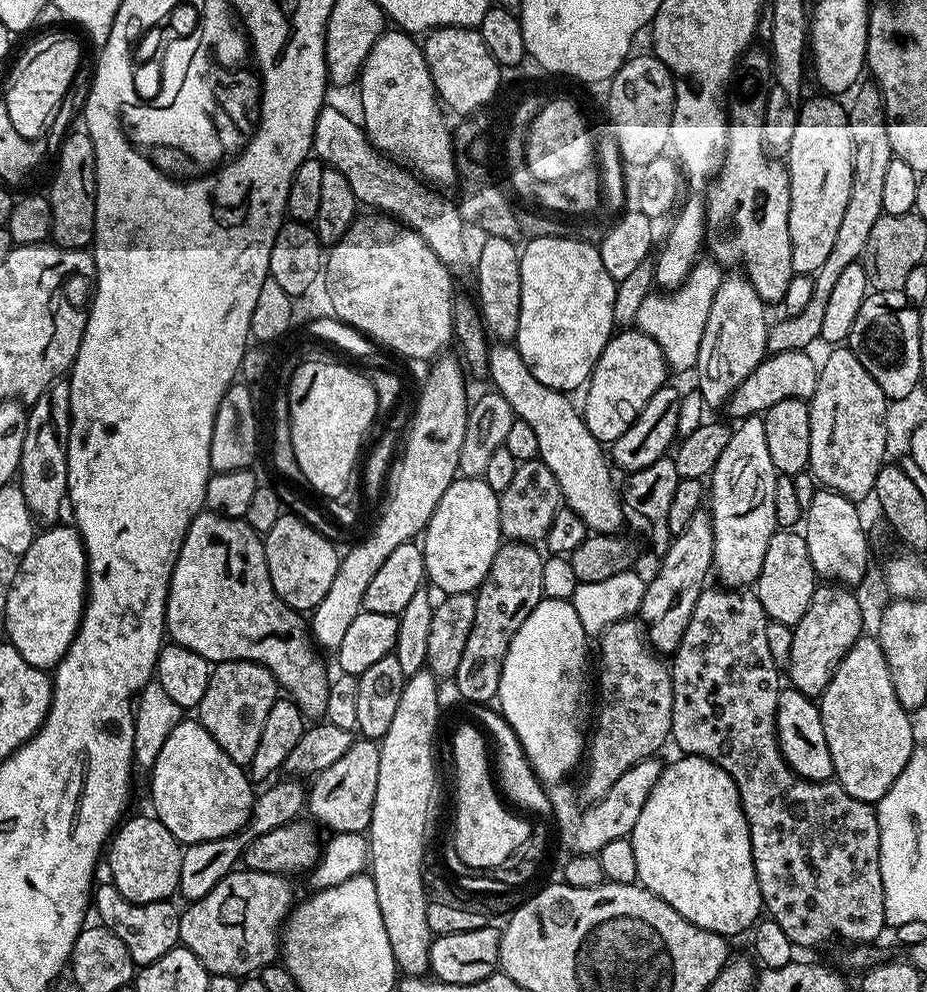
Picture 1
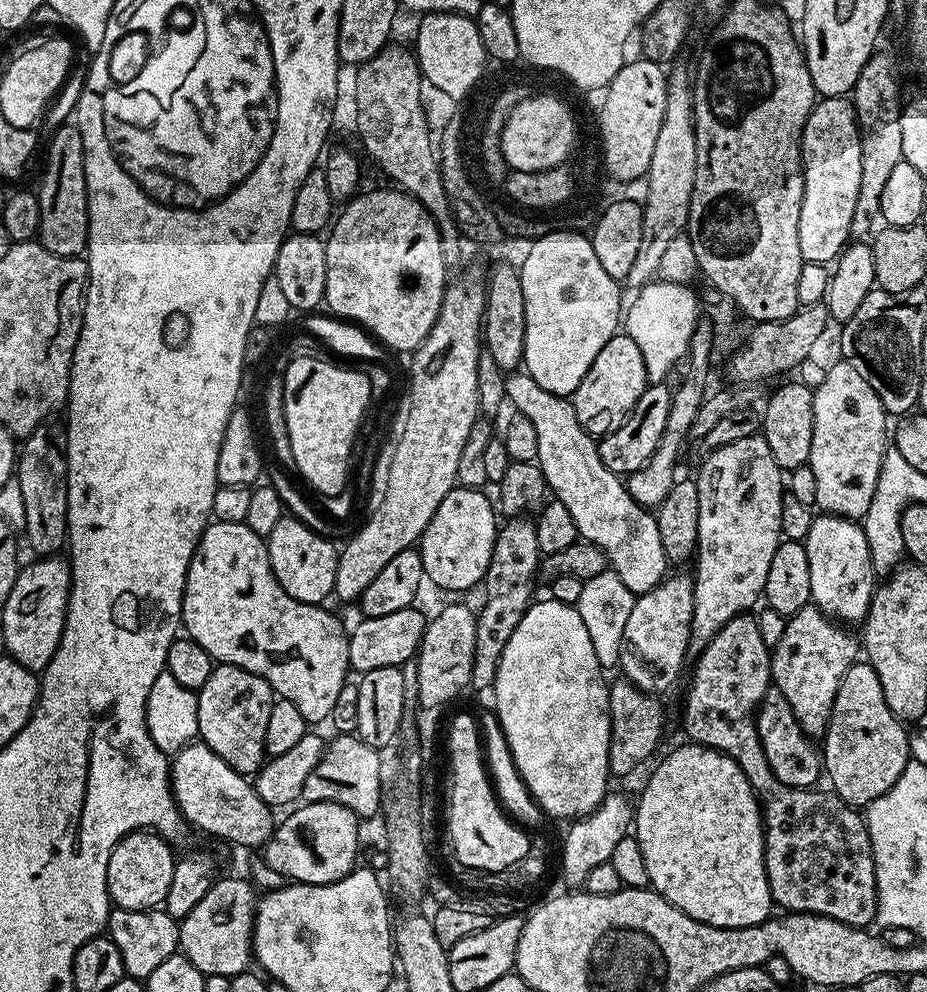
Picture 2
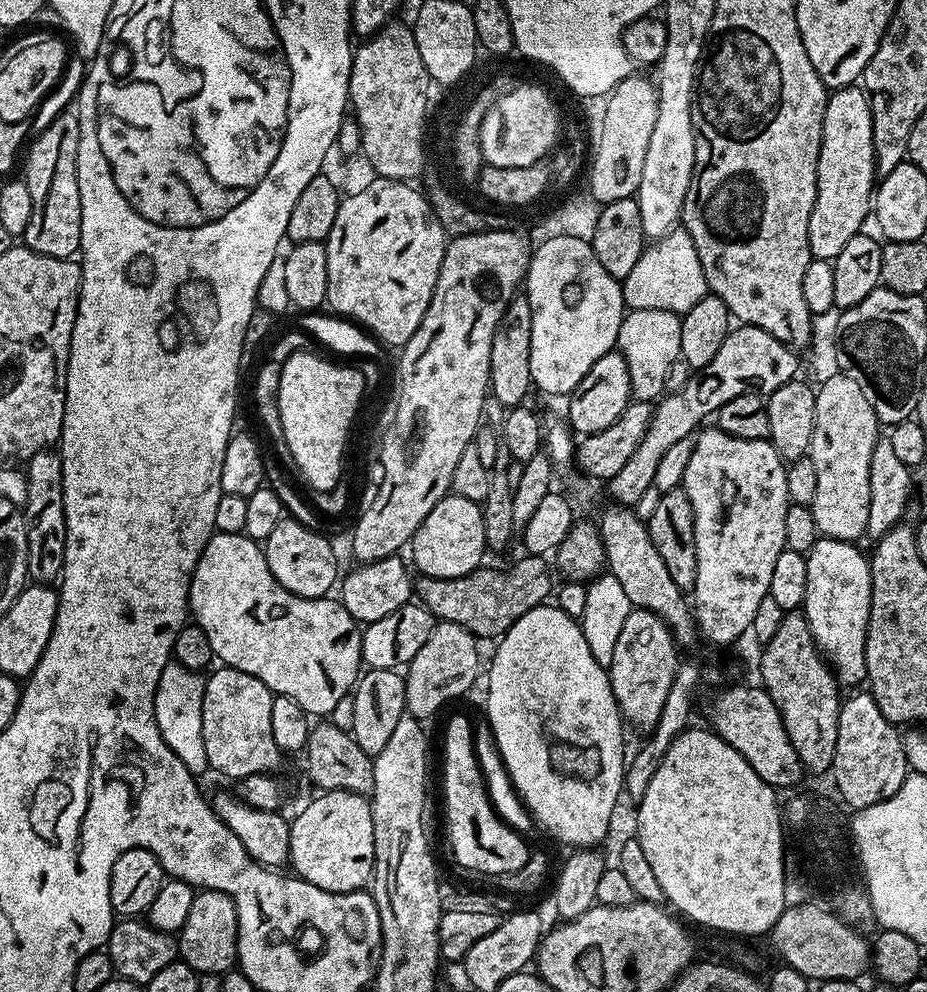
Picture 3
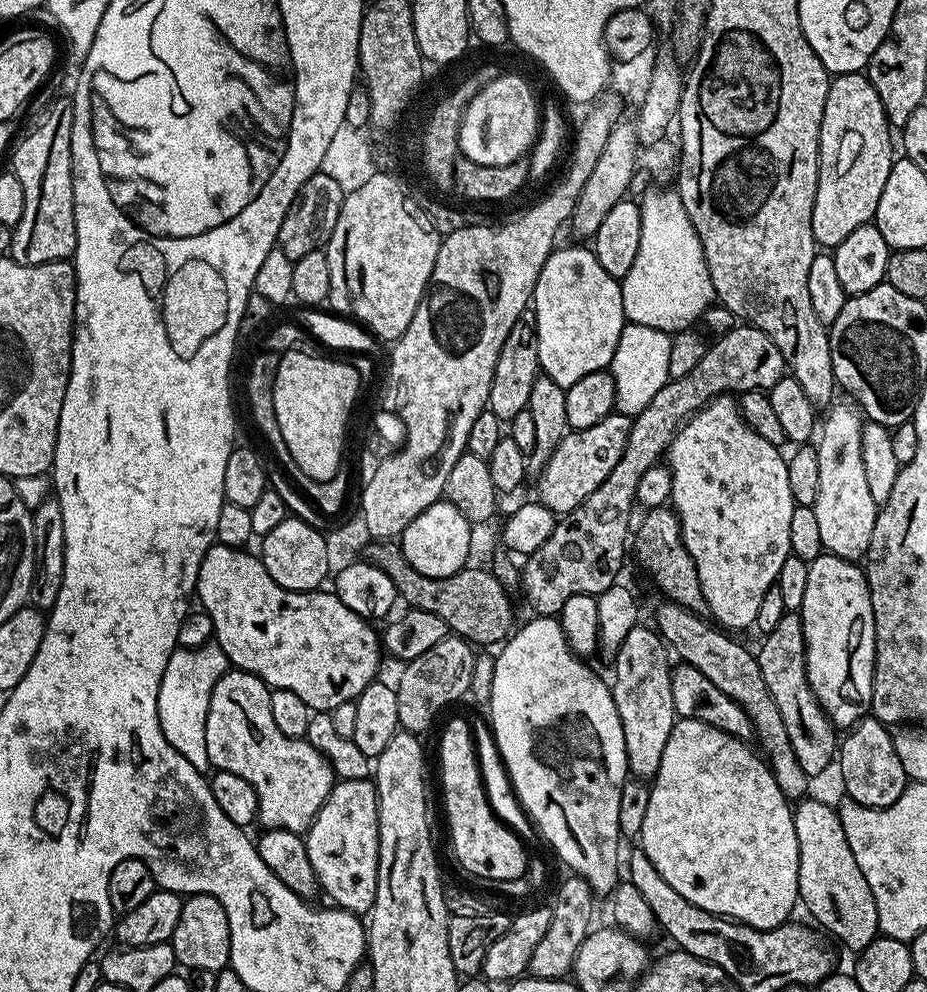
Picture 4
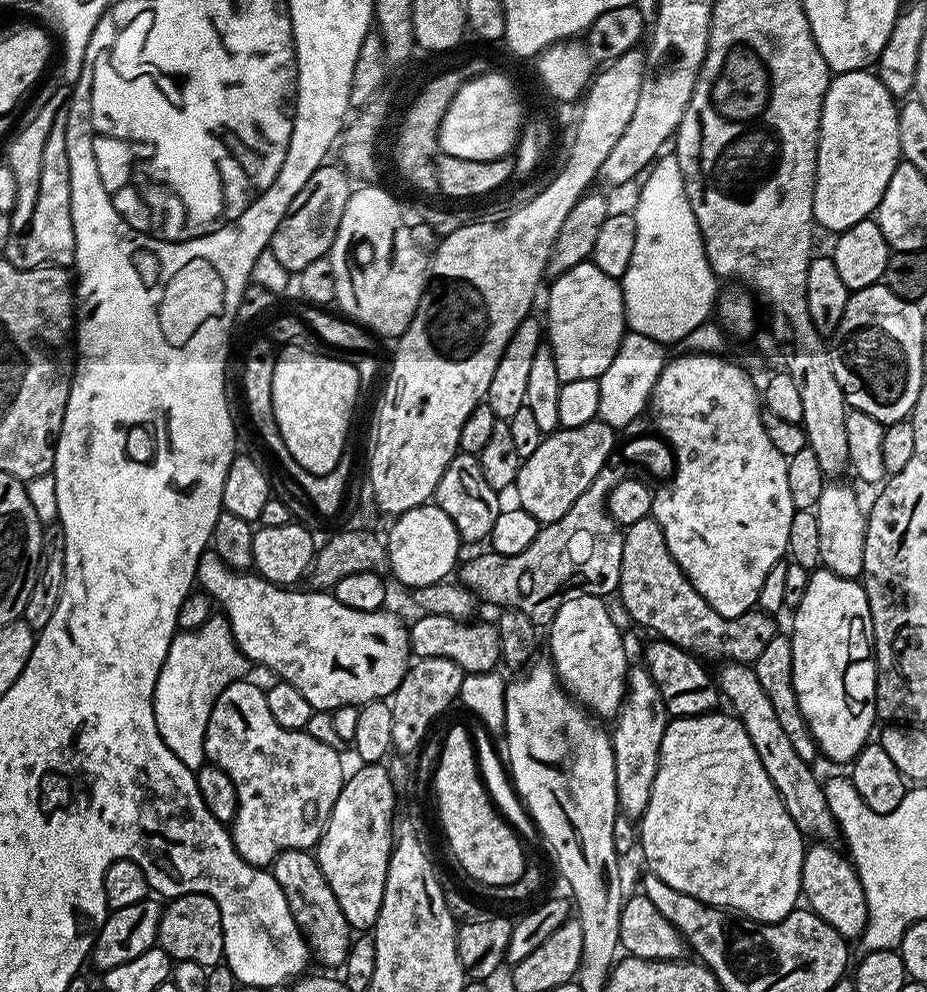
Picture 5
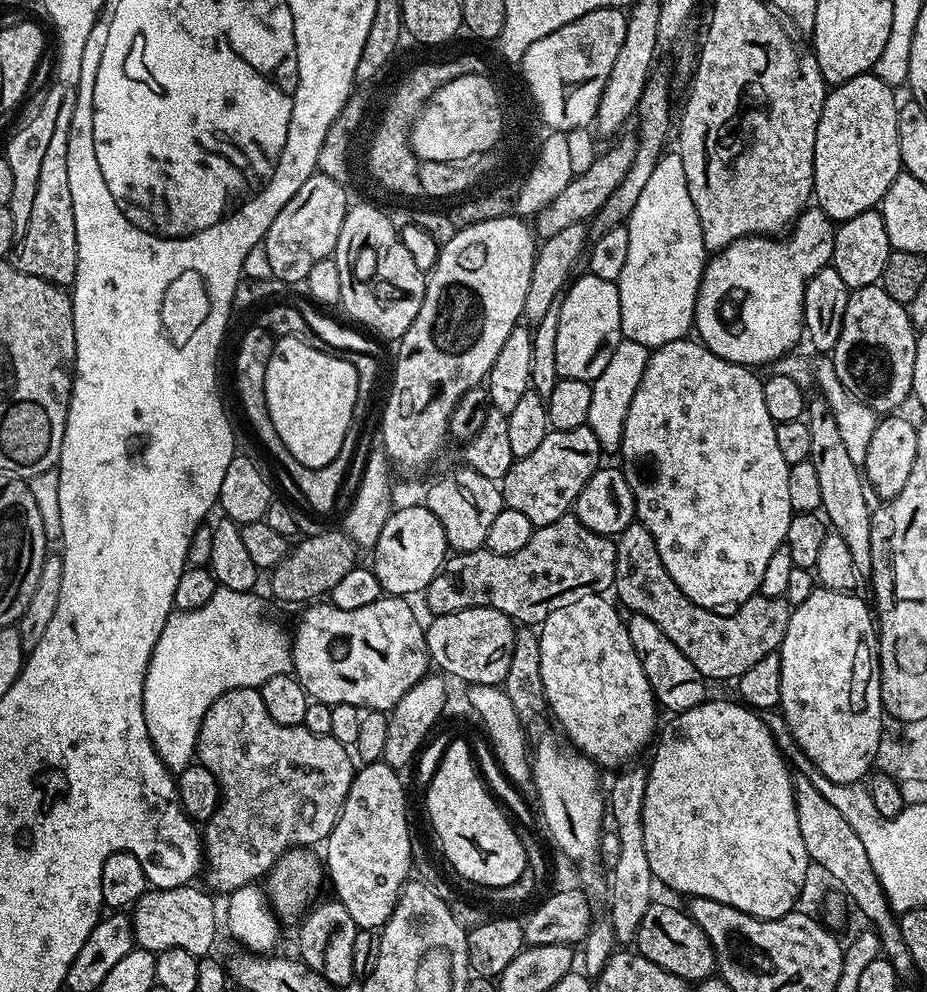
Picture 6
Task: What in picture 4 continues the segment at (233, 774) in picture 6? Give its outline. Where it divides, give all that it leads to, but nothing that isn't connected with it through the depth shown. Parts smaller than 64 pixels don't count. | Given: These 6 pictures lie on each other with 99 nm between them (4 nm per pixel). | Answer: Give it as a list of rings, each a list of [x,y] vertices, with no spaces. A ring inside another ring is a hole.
[[[229,670],[218,678],[214,690],[210,694],[210,710],[206,714],[206,754],[208,763],[213,769],[238,774],[238,778],[246,778],[250,786],[254,786],[254,794],[258,794],[258,820],[265,829],[281,828],[291,832],[307,833],[312,819],[322,810],[332,785],[338,777],[328,765],[328,760],[310,742],[303,738],[290,738],[278,730],[274,717],[270,715],[270,694],[272,689],[249,672]]]

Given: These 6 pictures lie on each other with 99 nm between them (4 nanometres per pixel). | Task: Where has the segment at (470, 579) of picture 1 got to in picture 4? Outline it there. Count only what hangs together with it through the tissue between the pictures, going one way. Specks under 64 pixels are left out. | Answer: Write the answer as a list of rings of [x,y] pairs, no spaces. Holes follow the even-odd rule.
[[[441,498],[435,500],[426,510],[422,510],[422,514],[418,514],[418,518],[414,518],[410,526],[406,526],[406,530],[398,538],[398,543],[402,554],[406,554],[406,562],[410,562],[410,566],[414,566],[418,574],[430,574],[430,578],[446,578],[469,563],[468,555],[472,552],[472,532],[474,532],[474,525],[464,517],[462,510],[458,510],[458,506],[454,506],[446,498]]]

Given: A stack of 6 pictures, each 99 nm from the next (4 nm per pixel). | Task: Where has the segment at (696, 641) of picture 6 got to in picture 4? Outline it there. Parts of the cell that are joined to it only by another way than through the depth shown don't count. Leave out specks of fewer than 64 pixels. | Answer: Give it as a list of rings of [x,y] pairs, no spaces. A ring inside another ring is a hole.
[[[671,506],[663,508],[650,508],[643,513],[644,517],[639,517],[634,528],[634,548],[636,544],[636,560],[644,567],[644,572],[656,583],[656,588],[661,592],[664,600],[673,600],[678,606],[697,614],[708,612],[708,603],[700,589],[698,582],[698,570],[694,566],[694,558],[690,558],[690,550],[682,542],[680,533],[680,519],[676,517],[676,510]]]

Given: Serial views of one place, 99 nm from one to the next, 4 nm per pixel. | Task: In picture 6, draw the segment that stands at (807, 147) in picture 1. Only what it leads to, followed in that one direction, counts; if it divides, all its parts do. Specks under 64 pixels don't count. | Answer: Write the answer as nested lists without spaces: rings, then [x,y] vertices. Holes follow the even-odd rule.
[[[873,74],[855,76],[845,84],[835,85],[825,95],[818,130],[814,134],[815,203],[833,222],[843,222],[863,212],[871,212],[890,190],[890,182],[902,170],[898,146],[898,107],[894,88]]]

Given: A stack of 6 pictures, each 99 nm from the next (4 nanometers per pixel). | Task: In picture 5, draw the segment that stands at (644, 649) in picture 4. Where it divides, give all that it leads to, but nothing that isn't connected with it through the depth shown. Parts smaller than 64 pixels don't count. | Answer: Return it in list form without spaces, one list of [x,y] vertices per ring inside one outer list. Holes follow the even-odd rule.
[[[629,667],[628,687],[624,704],[615,717],[616,729],[611,729],[612,749],[614,750],[614,782],[616,802],[619,811],[628,818],[644,815],[650,802],[650,790],[654,790],[654,774],[658,774],[662,734],[666,730],[670,715],[663,704],[662,694],[655,685],[647,667]]]

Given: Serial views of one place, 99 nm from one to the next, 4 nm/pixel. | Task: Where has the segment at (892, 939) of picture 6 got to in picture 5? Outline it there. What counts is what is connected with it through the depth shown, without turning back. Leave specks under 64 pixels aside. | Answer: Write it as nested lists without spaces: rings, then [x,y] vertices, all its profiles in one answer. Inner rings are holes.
[[[724,662],[719,665],[718,687],[723,699],[732,703],[731,711],[746,726],[746,734],[750,734],[750,742],[754,742],[754,750],[758,750],[758,758],[766,774],[774,782],[778,794],[782,798],[782,806],[786,806],[786,814],[794,818],[794,826],[804,833],[805,837],[815,838],[820,842],[832,842],[837,839],[836,819],[826,802],[824,785],[821,777],[812,773],[813,765],[809,761],[798,758],[794,751],[794,742],[782,731],[778,723],[778,714],[766,690],[762,690],[762,682],[758,682],[755,669],[751,665]]]

